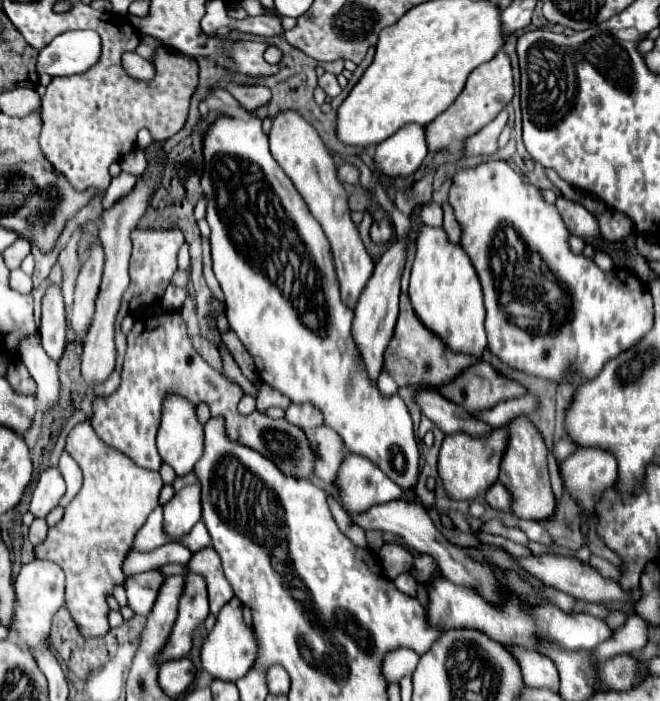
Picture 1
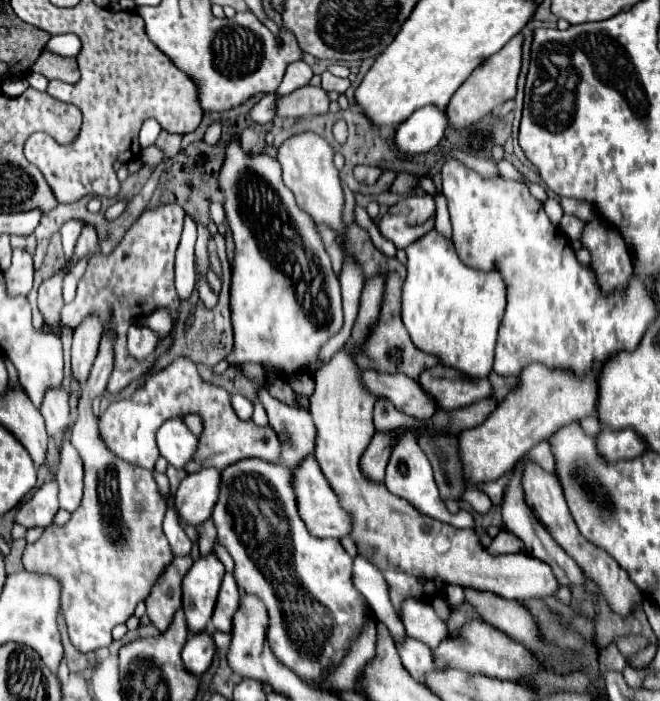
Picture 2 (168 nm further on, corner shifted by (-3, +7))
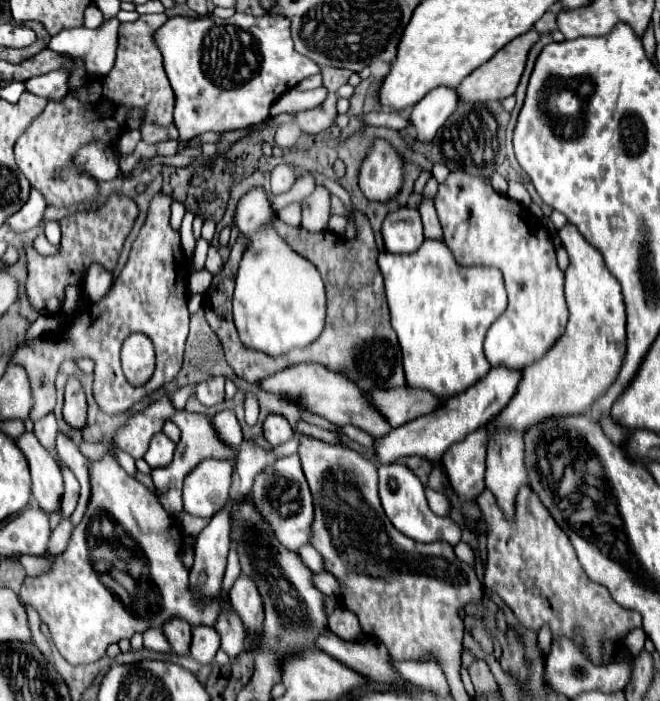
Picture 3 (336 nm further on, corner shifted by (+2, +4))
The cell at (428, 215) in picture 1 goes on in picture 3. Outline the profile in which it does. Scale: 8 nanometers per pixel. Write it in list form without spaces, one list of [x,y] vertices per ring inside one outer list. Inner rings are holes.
[[[402,207],[394,213],[388,213],[382,225],[382,235],[386,249],[390,253],[414,253],[420,249],[424,235],[422,235],[422,221],[416,209]]]

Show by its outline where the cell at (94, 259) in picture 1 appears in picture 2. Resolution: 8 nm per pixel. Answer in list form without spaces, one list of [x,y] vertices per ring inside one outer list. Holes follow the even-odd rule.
[[[89,314],[73,330],[73,350],[71,350],[71,370],[73,376],[83,384],[89,376],[89,368],[97,356],[97,346],[101,340],[101,320],[97,314]]]

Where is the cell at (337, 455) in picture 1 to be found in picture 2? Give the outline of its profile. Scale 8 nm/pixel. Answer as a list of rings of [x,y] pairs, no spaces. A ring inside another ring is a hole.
[[[265,388],[257,394],[259,402],[267,410],[269,424],[277,432],[277,420],[283,420],[285,436],[291,446],[283,446],[281,452],[281,464],[287,468],[299,468],[299,464],[313,454],[317,444],[317,428],[313,424],[313,418],[307,410],[289,406],[277,398],[273,398]]]

